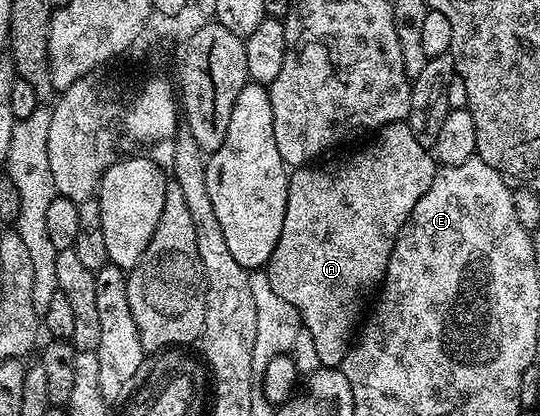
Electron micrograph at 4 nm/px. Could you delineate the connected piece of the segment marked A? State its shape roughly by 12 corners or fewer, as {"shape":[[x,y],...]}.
{"shape":[[406,121],[290,172],[265,268],[342,368],[437,170]]}

